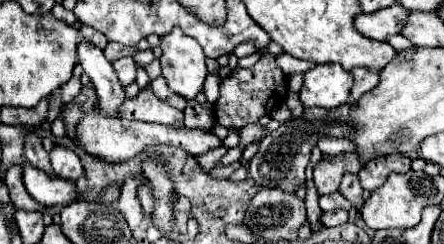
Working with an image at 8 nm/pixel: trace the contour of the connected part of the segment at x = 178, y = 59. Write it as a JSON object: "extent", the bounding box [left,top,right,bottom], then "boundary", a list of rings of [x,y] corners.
{"extent":[160,28,206,100],"boundary":[[[180,28],[160,38],[162,48],[162,76],[172,92],[186,100],[196,98],[206,80],[206,56],[194,38],[186,36]]]}

